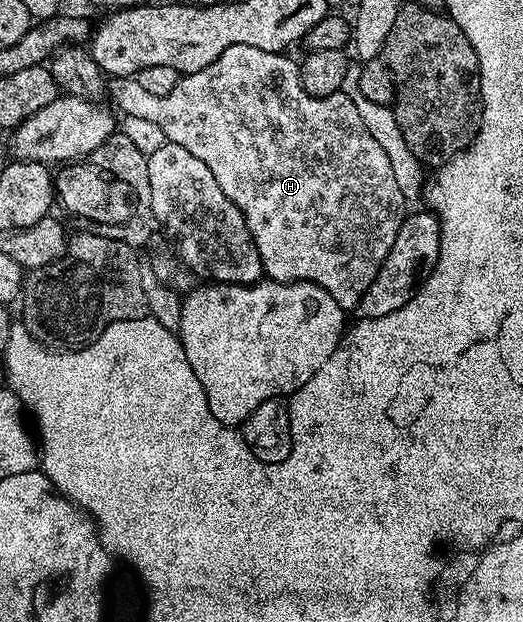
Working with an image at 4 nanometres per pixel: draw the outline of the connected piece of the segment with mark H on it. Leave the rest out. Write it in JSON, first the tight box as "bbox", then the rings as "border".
{"bbox":[107,46,407,309],"border":[[[227,46],[227,50],[223,50],[223,54],[215,58],[215,62],[203,66],[203,70],[182,75],[175,90],[171,90],[171,94],[166,96],[143,90],[143,86],[139,86],[137,79],[132,76],[110,79],[107,92],[108,95],[113,95],[118,113],[156,122],[163,129],[168,143],[183,146],[183,150],[195,154],[199,162],[207,165],[215,182],[219,182],[219,190],[223,190],[223,194],[227,194],[227,198],[231,198],[231,202],[239,206],[251,230],[251,238],[259,250],[261,267],[268,279],[278,280],[280,284],[294,284],[300,280],[318,284],[323,286],[323,290],[327,290],[327,294],[331,294],[331,298],[335,298],[335,302],[339,302],[341,308],[356,309],[359,298],[367,294],[367,286],[375,282],[375,274],[379,274],[387,254],[391,254],[391,246],[395,246],[395,234],[399,234],[399,226],[407,215],[407,202],[403,198],[403,190],[399,190],[395,183],[395,173],[391,170],[391,162],[387,159],[383,146],[379,146],[379,142],[375,142],[374,136],[367,131],[367,126],[363,126],[363,118],[359,118],[359,110],[355,110],[355,102],[351,97],[346,96],[344,91],[330,96],[309,96],[301,85],[298,61],[293,61],[289,54],[259,50],[259,46]]]}

